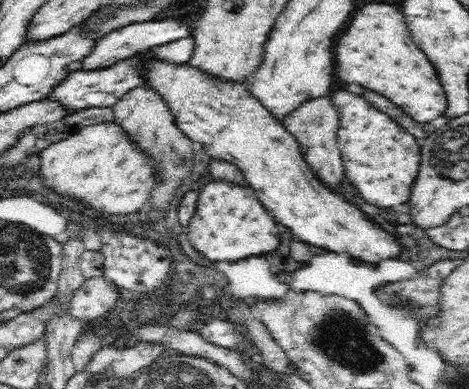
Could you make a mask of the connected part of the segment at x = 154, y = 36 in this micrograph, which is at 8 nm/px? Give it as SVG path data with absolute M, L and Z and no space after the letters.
M152 20L150 22L143 22L138 24L130 24L124 28L114 30L106 36L99 38L88 50L84 56L80 59L80 70L84 72L104 70L118 64L119 61L124 58L130 58L136 51L146 51L152 47L166 44L166 42L172 42L188 35L192 35L190 27L181 22L174 22L174 20Z

